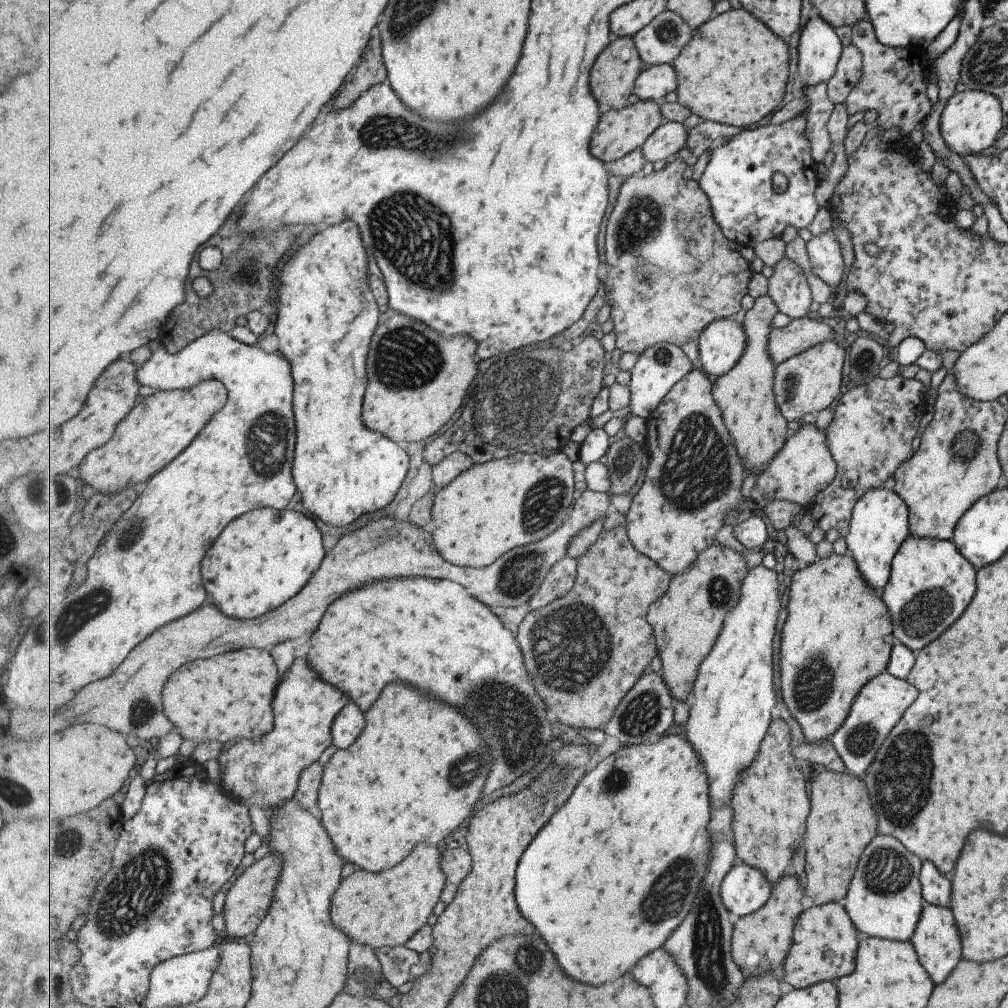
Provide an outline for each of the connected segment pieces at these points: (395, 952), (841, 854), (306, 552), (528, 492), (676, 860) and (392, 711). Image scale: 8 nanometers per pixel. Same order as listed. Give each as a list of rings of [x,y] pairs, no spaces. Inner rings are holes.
[[[406,946],[376,948],[386,980],[395,988],[411,980],[411,968],[419,960],[419,953]]]
[[[827,770],[817,774],[811,781],[811,812],[807,818],[807,890],[806,895],[814,905],[841,903],[847,886],[856,868],[859,854],[875,836],[875,820],[871,814],[871,800],[861,778],[853,777],[849,771],[839,773]]]
[[[276,508],[247,512],[223,530],[203,562],[207,596],[231,618],[257,620],[297,596],[322,565],[325,552],[323,532],[307,514]]]
[[[562,451],[541,453],[520,452],[485,463],[475,463],[469,470],[459,474],[449,486],[439,489],[433,502],[435,544],[443,554],[461,566],[489,566],[510,550],[545,540],[559,530],[573,512],[575,500],[575,472],[571,458]]]
[[[682,734],[661,736],[659,742],[649,742],[643,746],[641,744],[622,746],[608,756],[607,760],[602,760],[597,764],[599,766],[591,770],[587,778],[583,778],[583,782],[577,786],[575,794],[571,796],[571,802],[567,802],[567,806],[563,806],[563,810],[555,814],[555,818],[552,818],[551,822],[543,828],[543,834],[538,834],[523,853],[517,869],[515,894],[517,894],[521,914],[537,926],[541,938],[551,946],[551,950],[555,952],[565,972],[575,976],[575,980],[579,982],[603,986],[605,982],[613,982],[621,978],[625,972],[633,970],[647,954],[661,948],[663,942],[677,930],[677,926],[689,914],[689,910],[693,910],[699,896],[697,894],[699,884],[703,882],[703,876],[707,872],[705,862],[709,862],[707,826],[711,820],[711,810],[709,810],[707,774],[703,772],[703,764],[699,762],[699,756],[693,750],[693,744],[689,744]]]
[[[405,684],[387,686],[387,694],[367,712],[367,730],[359,742],[349,750],[338,749],[325,767],[317,812],[323,814],[337,854],[345,863],[378,873],[401,864],[419,842],[441,846],[443,838],[459,828],[467,816],[473,816],[471,812],[481,798],[491,770],[491,754],[487,756],[485,748],[475,726],[459,710],[423,696]]]

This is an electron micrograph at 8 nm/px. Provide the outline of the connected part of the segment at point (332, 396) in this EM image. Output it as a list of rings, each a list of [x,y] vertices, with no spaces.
[[[343,222],[341,226],[322,227],[309,240],[309,244],[303,250],[299,250],[299,254],[295,254],[295,258],[291,258],[287,262],[285,272],[281,270],[281,282],[283,282],[283,298],[279,298],[277,306],[281,304],[283,314],[277,312],[274,330],[279,340],[278,350],[285,354],[285,358],[295,366],[295,414],[297,414],[297,426],[299,426],[299,442],[296,444],[297,456],[295,456],[292,471],[295,486],[297,486],[297,492],[301,496],[303,506],[311,514],[315,514],[315,517],[319,518],[321,522],[334,528],[347,526],[363,514],[385,508],[395,498],[397,490],[401,488],[401,484],[409,472],[409,454],[405,452],[404,446],[389,440],[387,436],[383,436],[379,432],[369,430],[367,424],[363,422],[363,402],[365,402],[365,394],[367,394],[367,386],[369,386],[367,354],[369,354],[369,344],[371,344],[375,330],[383,324],[383,314],[379,314],[379,302],[375,300],[375,296],[371,294],[371,288],[369,288],[369,254],[367,254],[367,246],[363,244],[363,236],[361,236],[359,226],[355,222]]]

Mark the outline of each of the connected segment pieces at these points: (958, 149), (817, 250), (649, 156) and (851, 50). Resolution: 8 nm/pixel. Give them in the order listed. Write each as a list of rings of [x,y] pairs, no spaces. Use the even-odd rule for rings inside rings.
[[[965,89],[953,93],[944,104],[938,121],[938,129],[944,144],[959,157],[990,151],[1003,126],[1003,111],[996,96],[985,91]]]
[[[827,228],[823,234],[812,236],[806,242],[806,254],[811,272],[837,293],[840,289],[838,284],[842,282],[847,269],[833,230]]]
[[[664,121],[642,146],[646,160],[659,162],[670,161],[685,151],[690,131],[682,123]]]
[[[853,44],[842,47],[835,72],[825,83],[827,98],[834,105],[844,104],[850,90],[858,84],[861,77],[862,55],[859,54],[859,50]]]

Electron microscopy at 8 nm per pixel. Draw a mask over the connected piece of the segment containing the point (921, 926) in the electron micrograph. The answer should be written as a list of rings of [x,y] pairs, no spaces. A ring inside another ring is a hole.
[[[924,903],[921,914],[919,914],[919,920],[917,920],[917,926],[915,926],[913,934],[911,934],[910,942],[915,950],[919,964],[929,972],[929,976],[931,976],[931,980],[935,984],[943,982],[947,978],[949,970],[953,970],[955,964],[960,960],[960,938],[949,907],[943,908],[943,906]]]

